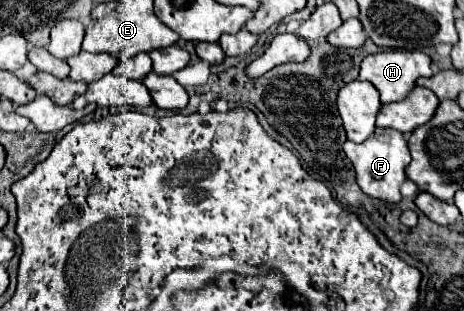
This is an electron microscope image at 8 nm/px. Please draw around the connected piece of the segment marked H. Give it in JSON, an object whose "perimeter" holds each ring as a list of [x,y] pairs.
{"perimeter":[[[388,50],[388,52],[378,52],[378,54],[368,54],[362,60],[360,66],[360,80],[368,80],[376,86],[376,90],[380,92],[380,100],[382,104],[388,102],[398,102],[402,98],[406,98],[412,88],[416,86],[416,80],[422,76],[432,76],[432,58],[424,52],[418,50]]]}

